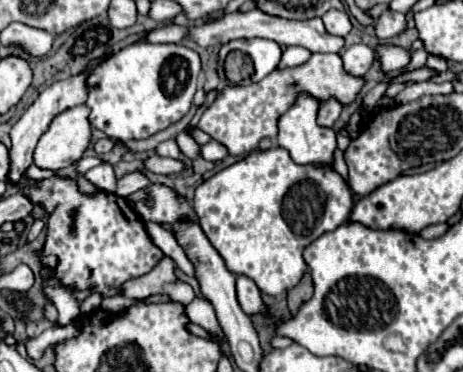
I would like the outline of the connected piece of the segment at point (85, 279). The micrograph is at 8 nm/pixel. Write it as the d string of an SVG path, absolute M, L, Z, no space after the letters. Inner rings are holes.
M52 177L42 181L40 187L34 187L34 181L24 189L24 193L32 199L32 203L40 203L46 209L46 223L48 223L48 237L46 237L46 251L54 251L58 255L58 275L66 279L66 283L74 283L80 291L90 289L91 294L82 303L82 314L88 314L100 307L104 298L116 295L120 285L132 277L146 275L156 263L162 259L162 251L152 243L152 239L146 233L146 227L138 213L126 203L126 199L100 191L94 197L86 197L78 191L74 179L64 177ZM76 209L76 217L70 219L70 211Z

